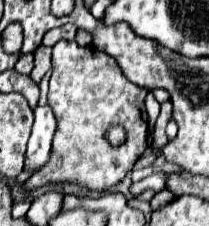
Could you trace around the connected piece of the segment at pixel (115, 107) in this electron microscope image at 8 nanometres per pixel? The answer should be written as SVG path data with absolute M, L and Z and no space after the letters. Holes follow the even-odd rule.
M59 40L53 46L53 74L49 80L49 106L57 118L57 132L53 138L53 152L47 166L35 172L23 190L31 192L47 184L71 182L89 190L107 190L119 184L131 172L137 158L147 148L147 88L129 82L115 58L99 52L93 46L79 46L77 42ZM111 126L123 126L127 140L111 146L107 132Z

